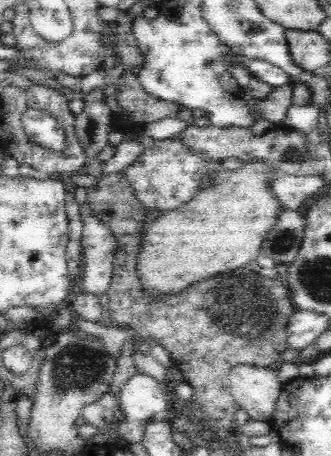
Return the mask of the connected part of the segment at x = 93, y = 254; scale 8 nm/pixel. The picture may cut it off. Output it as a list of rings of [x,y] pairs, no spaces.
[[[87,203],[80,205],[80,217],[83,221],[83,236],[81,246],[83,249],[82,272],[77,283],[78,292],[102,296],[109,289],[113,281],[113,267],[115,266],[115,252],[117,250],[117,238],[95,215],[91,206]]]

